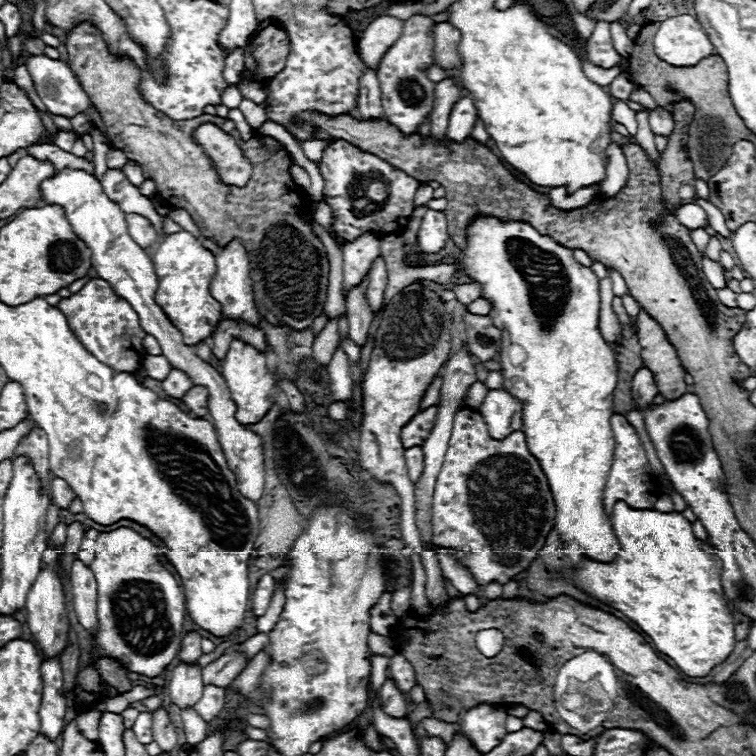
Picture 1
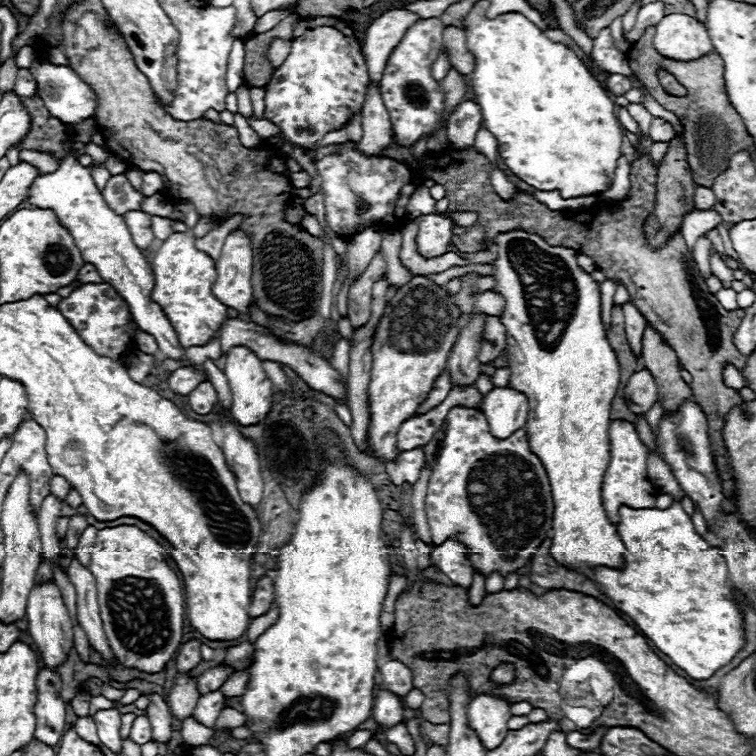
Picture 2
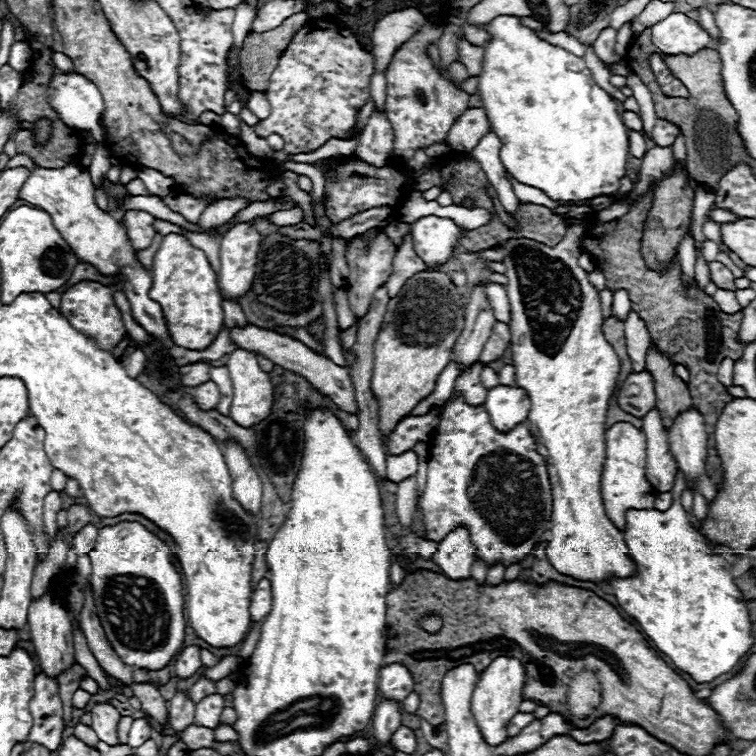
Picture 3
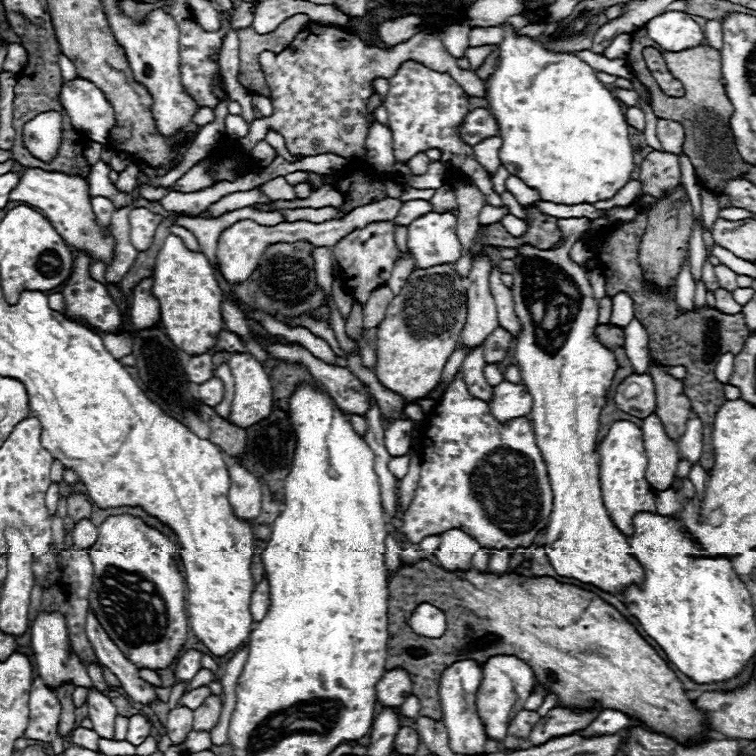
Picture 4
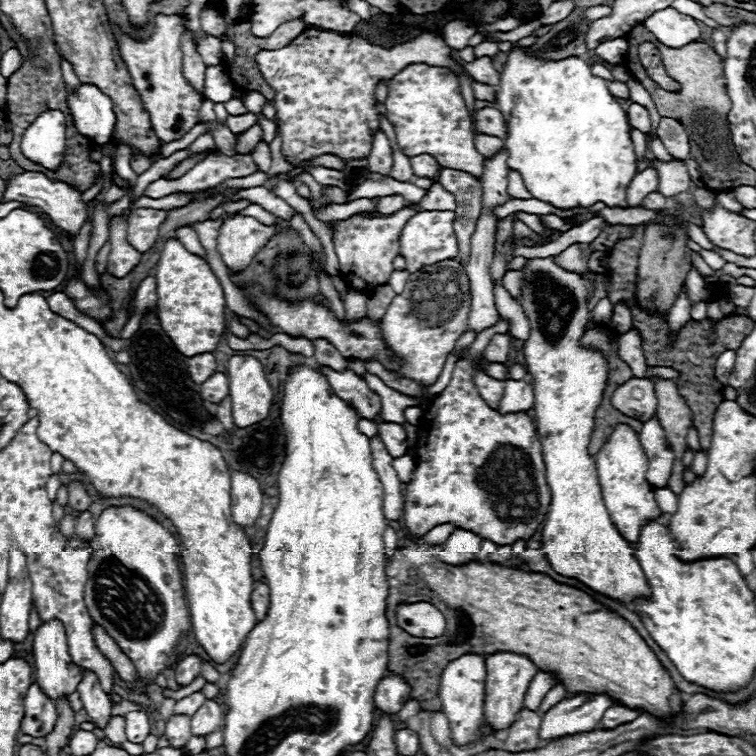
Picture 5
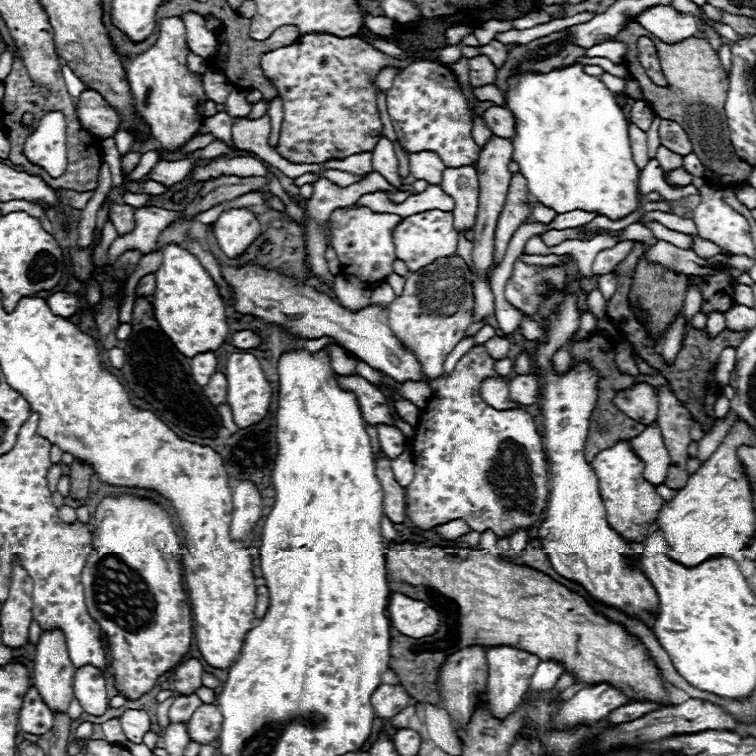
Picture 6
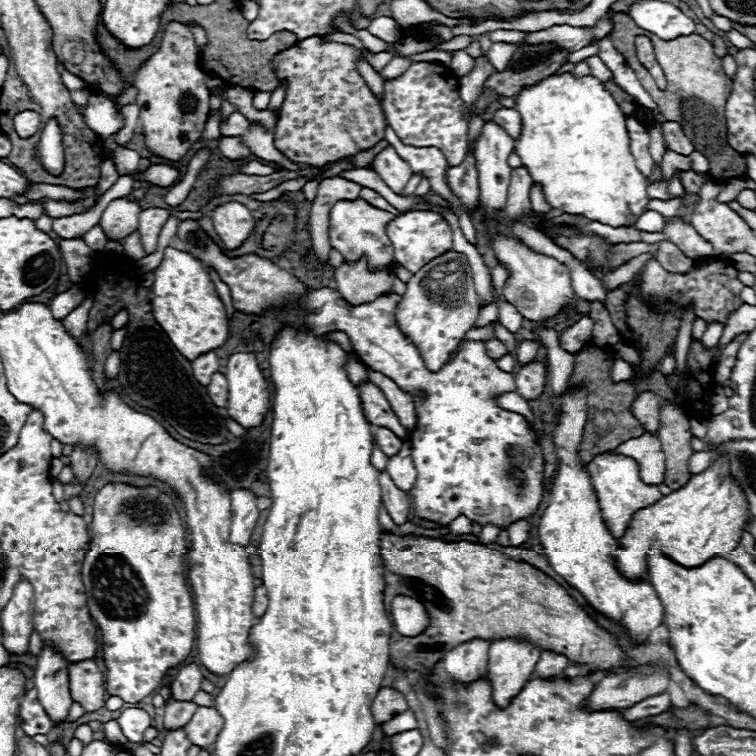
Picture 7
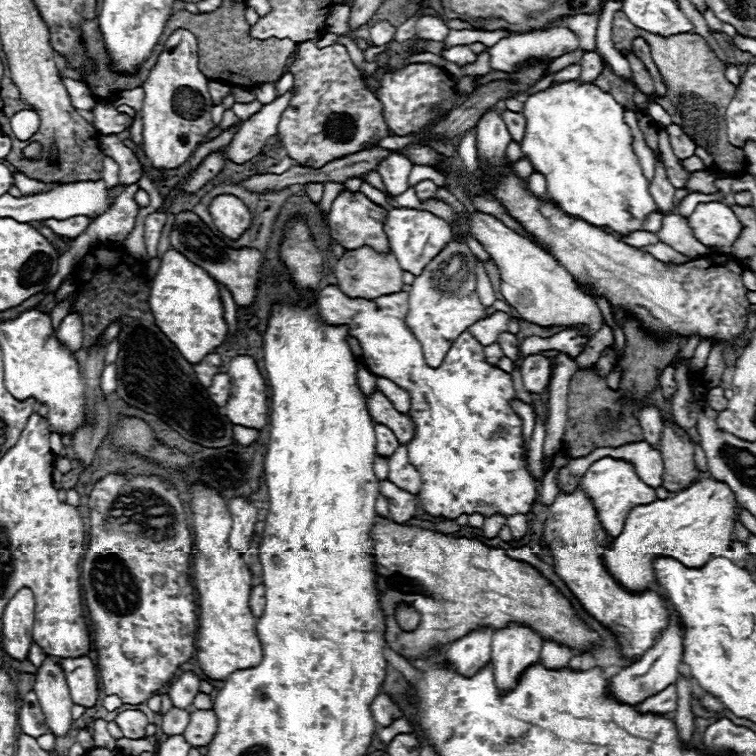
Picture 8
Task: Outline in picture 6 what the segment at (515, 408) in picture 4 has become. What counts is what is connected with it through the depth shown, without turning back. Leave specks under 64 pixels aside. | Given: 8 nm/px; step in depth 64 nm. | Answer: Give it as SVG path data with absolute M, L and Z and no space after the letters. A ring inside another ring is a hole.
M526 374L526 376L514 376L508 384L510 400L518 402L522 408L536 404L538 394L540 394L540 382L536 374Z

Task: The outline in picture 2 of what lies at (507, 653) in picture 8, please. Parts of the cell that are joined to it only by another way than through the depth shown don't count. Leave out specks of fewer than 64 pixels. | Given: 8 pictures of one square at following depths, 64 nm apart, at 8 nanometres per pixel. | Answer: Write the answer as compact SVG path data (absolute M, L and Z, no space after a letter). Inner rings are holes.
M498 666L492 672L492 680L500 682L500 684L510 684L514 680L514 668L510 668L510 666ZM476 696L468 704L470 728L478 734L486 750L496 748L506 738L506 722L510 720L510 704L494 696Z

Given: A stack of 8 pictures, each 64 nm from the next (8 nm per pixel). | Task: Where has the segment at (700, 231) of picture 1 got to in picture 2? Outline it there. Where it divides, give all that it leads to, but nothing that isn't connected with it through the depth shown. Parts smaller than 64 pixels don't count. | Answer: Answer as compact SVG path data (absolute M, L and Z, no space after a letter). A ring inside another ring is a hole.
M704 234L696 240L696 246L694 246L694 260L698 264L698 270L704 274L704 278L708 278L708 274L710 274L710 262L708 262L710 246L712 246L712 242Z

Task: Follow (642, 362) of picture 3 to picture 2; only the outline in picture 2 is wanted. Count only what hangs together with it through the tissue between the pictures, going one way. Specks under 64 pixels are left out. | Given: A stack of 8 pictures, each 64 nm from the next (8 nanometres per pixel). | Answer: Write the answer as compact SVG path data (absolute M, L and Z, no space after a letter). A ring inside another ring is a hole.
M628 300L624 306L624 318L626 318L626 336L634 348L634 354L640 360L640 348L642 348L642 334L644 334L644 316L640 314L640 310Z

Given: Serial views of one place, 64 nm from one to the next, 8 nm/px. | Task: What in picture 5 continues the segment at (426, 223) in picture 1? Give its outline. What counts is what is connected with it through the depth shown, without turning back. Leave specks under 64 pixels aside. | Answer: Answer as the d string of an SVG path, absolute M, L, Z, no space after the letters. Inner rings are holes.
M420 212L408 220L408 224L400 232L400 254L406 258L408 272L416 272L424 266L452 260L458 256L454 218L454 212Z

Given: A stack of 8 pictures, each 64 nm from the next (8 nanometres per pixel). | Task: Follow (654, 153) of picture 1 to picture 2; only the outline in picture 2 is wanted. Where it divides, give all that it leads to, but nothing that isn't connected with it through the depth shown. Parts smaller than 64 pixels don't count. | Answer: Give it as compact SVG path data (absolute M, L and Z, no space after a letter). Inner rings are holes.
M630 104L630 106L626 106L628 108L628 112L634 116L634 120L638 120L638 126L640 126L640 136L642 138L648 138L648 132L650 132L650 122L652 122L652 114L644 108L644 106L640 106L640 104Z

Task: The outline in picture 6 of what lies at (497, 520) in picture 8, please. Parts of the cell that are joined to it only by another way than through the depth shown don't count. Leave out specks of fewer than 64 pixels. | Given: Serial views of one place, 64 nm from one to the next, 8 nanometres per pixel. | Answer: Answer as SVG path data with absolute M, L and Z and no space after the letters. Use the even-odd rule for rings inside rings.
M484 532L482 534L482 538L480 538L480 550L488 552L492 556L500 556L500 550L496 546L496 536L492 532Z

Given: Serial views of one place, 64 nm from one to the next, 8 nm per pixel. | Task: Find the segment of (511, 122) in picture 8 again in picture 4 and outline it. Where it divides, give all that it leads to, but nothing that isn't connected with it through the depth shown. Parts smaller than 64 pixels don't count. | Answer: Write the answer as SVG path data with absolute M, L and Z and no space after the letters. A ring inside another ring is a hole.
M476 108L466 114L462 126L458 128L458 134L468 146L476 146L480 140L484 140L488 136L496 136L498 126L496 126L496 120L492 118L490 110Z

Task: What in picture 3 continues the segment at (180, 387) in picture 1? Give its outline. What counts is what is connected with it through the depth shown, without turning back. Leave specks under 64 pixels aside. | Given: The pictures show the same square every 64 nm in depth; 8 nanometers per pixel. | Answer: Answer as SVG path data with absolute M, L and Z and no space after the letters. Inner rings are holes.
M196 362L196 364L182 366L180 368L180 384L188 386L188 388L194 388L194 386L198 386L202 382L208 382L210 380L208 370L210 370L208 362Z

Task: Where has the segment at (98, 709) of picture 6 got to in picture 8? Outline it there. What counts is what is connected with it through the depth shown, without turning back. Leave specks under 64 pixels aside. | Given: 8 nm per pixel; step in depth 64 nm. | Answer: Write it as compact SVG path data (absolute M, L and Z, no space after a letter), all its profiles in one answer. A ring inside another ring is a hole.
M88 656L80 658L58 658L62 670L66 674L66 682L70 688L70 698L74 704L84 708L92 708L98 702L98 670Z

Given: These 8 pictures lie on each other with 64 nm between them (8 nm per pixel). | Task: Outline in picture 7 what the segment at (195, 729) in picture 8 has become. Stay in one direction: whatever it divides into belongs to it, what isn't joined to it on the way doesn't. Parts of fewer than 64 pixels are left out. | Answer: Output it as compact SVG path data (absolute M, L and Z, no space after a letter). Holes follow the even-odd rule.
M198 706L198 710L194 712L190 724L186 724L186 736L192 744L200 746L200 748L208 748L214 744L218 732L222 730L222 716L218 714L216 708L208 708L208 706Z

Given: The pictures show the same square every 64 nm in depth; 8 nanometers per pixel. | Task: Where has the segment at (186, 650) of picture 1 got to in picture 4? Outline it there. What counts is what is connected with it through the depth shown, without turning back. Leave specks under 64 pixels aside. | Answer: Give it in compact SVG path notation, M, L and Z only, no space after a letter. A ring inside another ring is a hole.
M192 648L192 650L184 652L184 654L178 658L178 662L176 662L176 666L174 666L174 674L176 674L176 678L178 678L180 682L190 682L190 680L194 678L194 674L202 668L202 666L200 666L200 656L202 656L202 652Z

